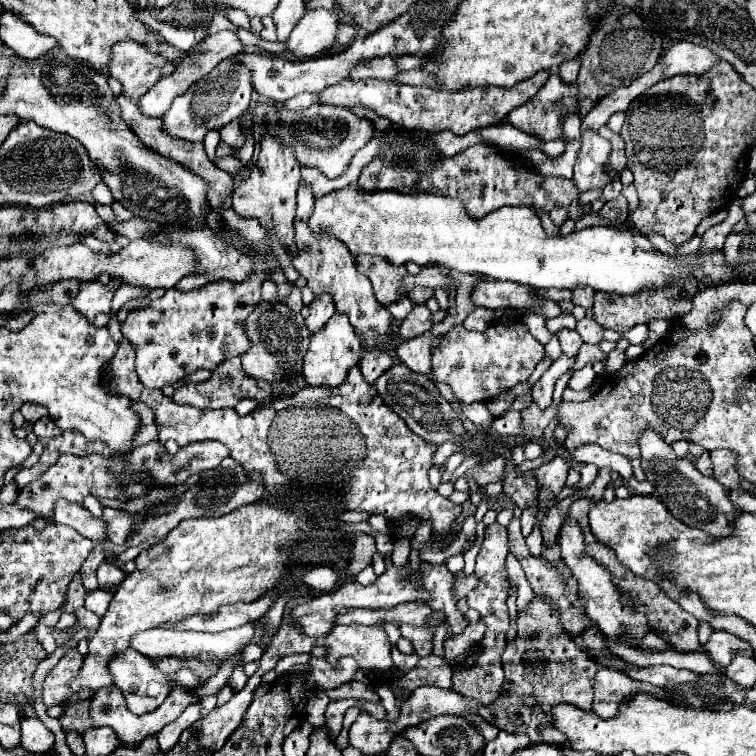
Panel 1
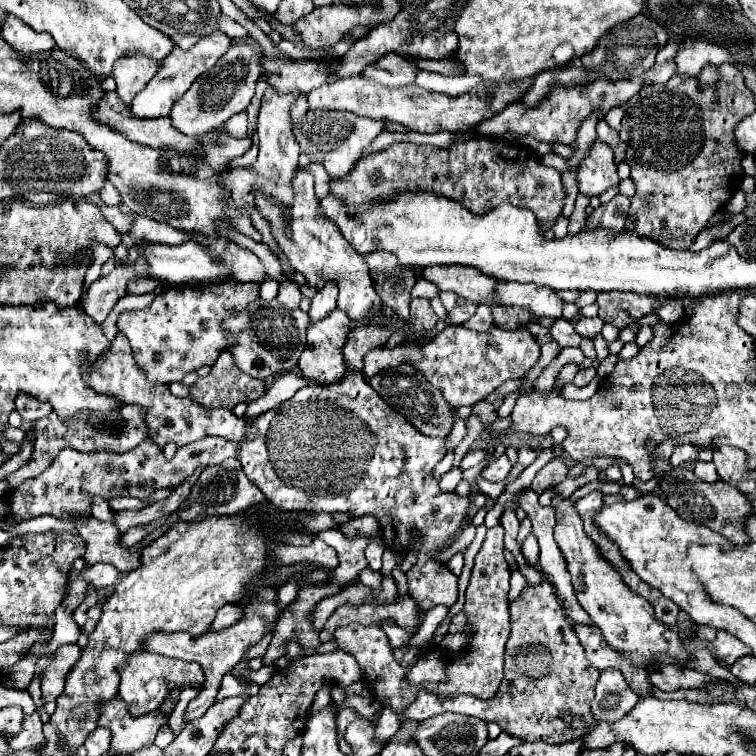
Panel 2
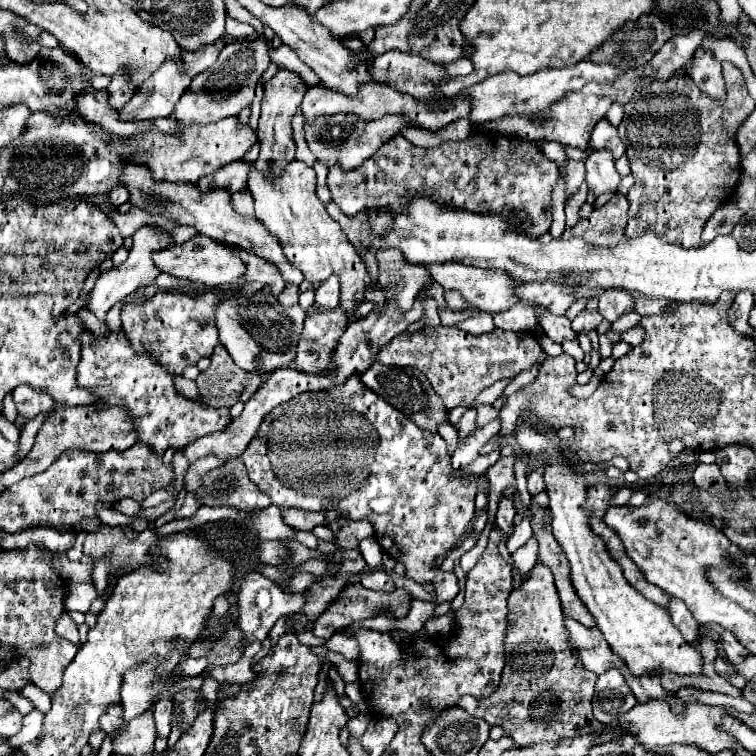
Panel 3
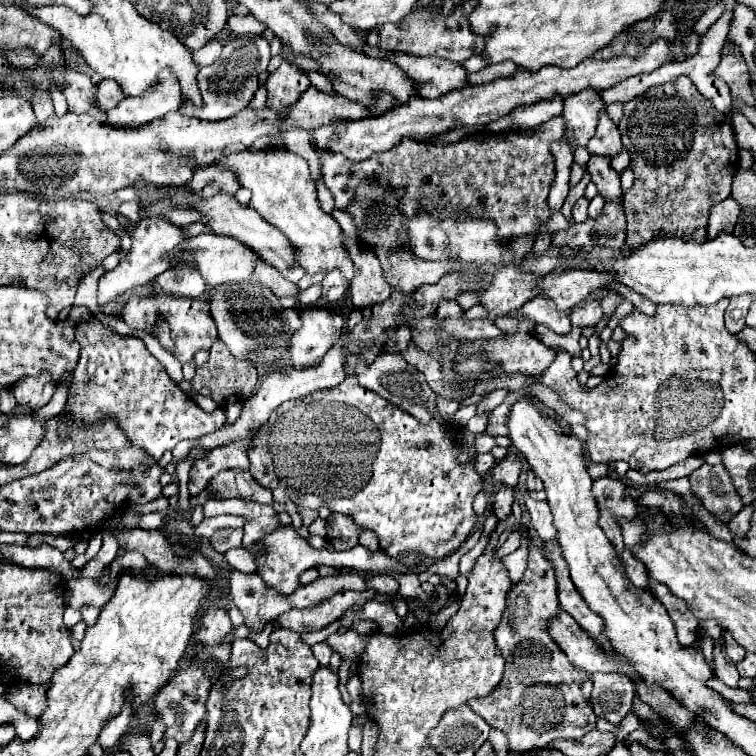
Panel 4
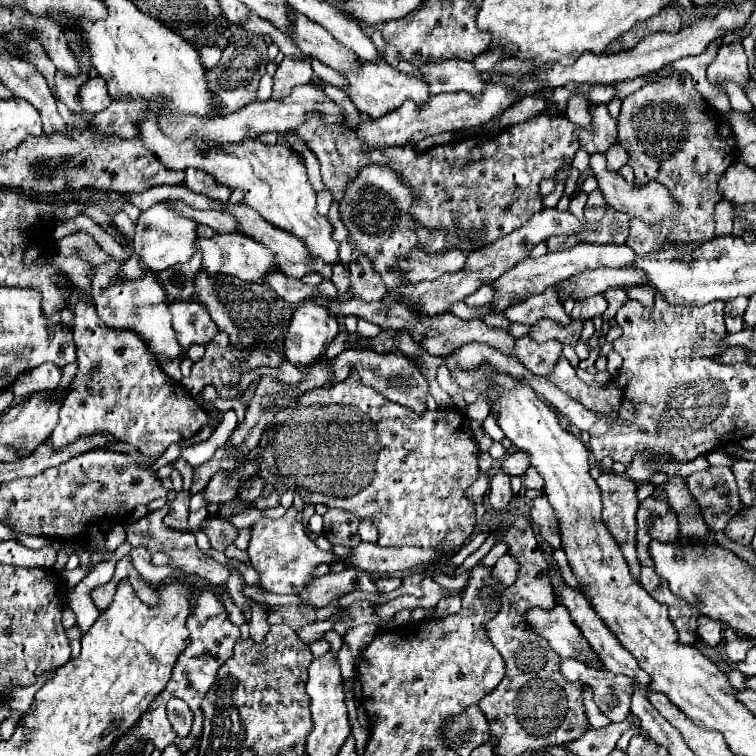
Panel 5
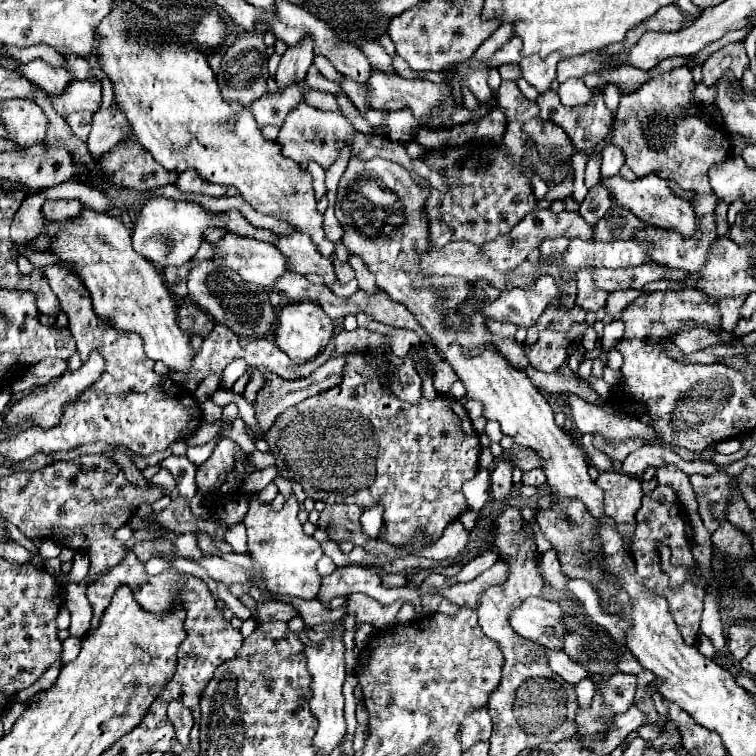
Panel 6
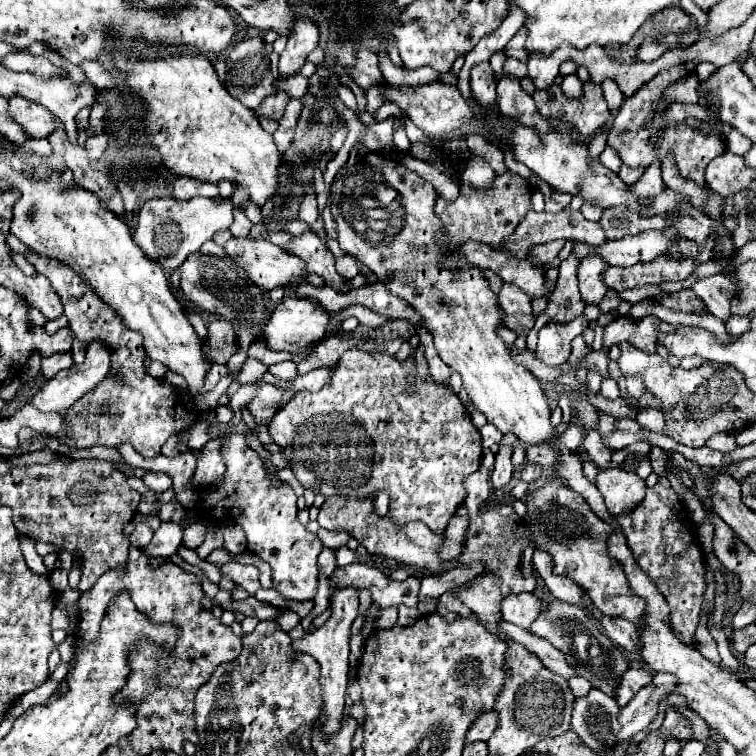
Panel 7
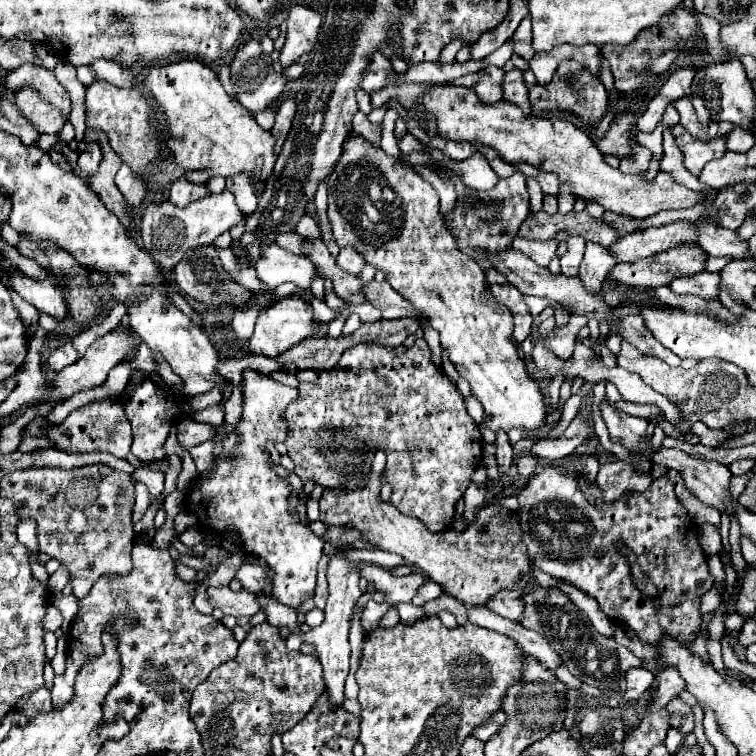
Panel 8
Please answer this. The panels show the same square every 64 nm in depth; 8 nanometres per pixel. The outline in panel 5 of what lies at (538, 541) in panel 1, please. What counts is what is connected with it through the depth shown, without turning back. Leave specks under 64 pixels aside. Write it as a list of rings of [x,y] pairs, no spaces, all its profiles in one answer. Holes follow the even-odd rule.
[[[510,554],[502,556],[492,569],[492,577],[498,580],[498,586],[495,586],[494,590],[503,590],[512,586],[516,582],[518,570],[520,570],[520,564],[514,556]]]

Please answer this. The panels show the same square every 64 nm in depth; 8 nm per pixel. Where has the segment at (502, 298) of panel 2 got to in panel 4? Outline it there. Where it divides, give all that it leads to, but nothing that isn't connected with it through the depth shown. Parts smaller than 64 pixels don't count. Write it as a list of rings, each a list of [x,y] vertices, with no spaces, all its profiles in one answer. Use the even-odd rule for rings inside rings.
[[[562,270],[550,276],[544,276],[538,282],[538,290],[544,298],[550,298],[558,310],[568,310],[580,304],[588,294],[614,282],[606,274],[598,272],[580,272],[580,270]]]

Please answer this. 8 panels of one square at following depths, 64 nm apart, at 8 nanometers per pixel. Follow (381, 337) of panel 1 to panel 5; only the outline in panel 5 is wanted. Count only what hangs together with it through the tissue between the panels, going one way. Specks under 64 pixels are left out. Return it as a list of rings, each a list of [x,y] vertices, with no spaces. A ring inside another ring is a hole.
[[[148,116],[146,120],[140,122],[140,140],[148,148],[152,148],[152,152],[156,152],[156,156],[164,166],[172,170],[186,170],[194,166],[198,170],[212,172],[212,176],[216,176],[220,184],[244,190],[246,192],[244,202],[254,210],[258,210],[260,216],[264,216],[270,224],[300,238],[306,244],[310,258],[320,258],[326,264],[340,262],[338,242],[334,242],[332,238],[334,228],[328,222],[328,218],[316,212],[316,192],[308,182],[304,160],[298,154],[294,154],[284,142],[270,146],[262,144],[260,140],[244,140],[244,144],[216,148],[216,152],[208,152],[208,156],[204,156],[196,150],[196,146],[190,140],[176,144],[174,140],[164,136],[156,120],[158,116]]]

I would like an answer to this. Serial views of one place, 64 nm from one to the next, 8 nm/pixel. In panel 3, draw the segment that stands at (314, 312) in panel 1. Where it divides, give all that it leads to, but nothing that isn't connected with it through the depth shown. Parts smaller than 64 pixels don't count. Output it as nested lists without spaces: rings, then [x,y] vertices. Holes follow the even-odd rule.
[[[330,276],[316,290],[314,306],[318,306],[320,310],[334,310],[338,306],[338,300],[340,300],[340,294],[338,292],[340,292],[340,282],[336,280],[336,276]]]

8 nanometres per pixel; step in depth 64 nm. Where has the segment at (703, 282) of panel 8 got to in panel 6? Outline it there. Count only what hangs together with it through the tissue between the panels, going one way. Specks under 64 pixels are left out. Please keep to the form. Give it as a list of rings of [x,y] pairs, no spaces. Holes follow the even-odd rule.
[[[736,296],[736,298],[718,300],[716,308],[718,308],[720,314],[722,314],[722,328],[724,328],[724,330],[732,332],[732,330],[736,328],[738,320],[742,318],[742,316],[740,316],[740,308],[742,308],[744,300],[746,300],[746,296]]]

